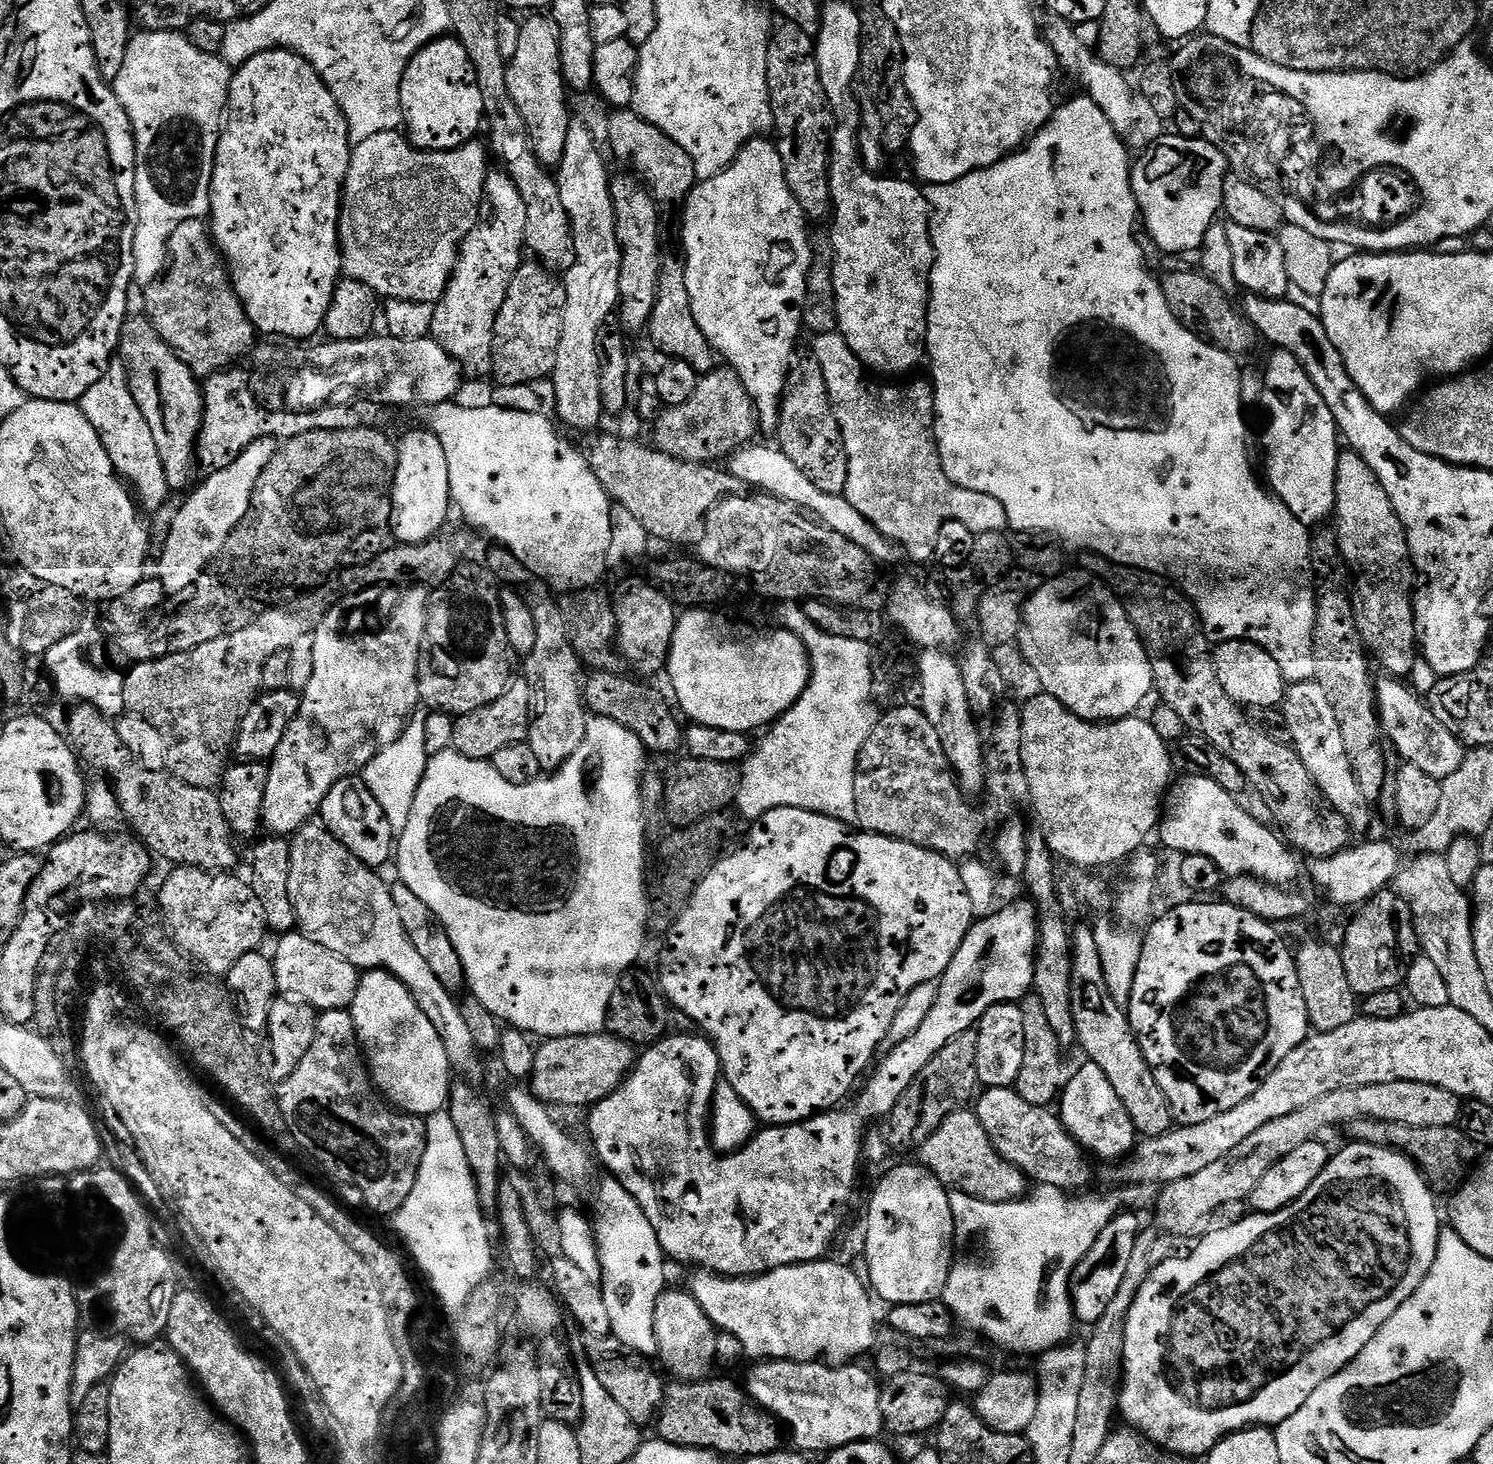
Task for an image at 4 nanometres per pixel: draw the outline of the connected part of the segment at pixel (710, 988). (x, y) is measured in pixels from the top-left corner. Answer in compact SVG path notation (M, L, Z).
M775 808L749 828L752 829L749 830L744 845L741 848L733 847L717 859L700 880L700 885L694 890L676 923L668 929L668 945L660 956L658 983L669 1005L675 1011L677 1008L682 1015L689 1016L701 1028L697 1029L712 1041L720 1056L723 1079L728 1079L728 1084L732 1087L729 1088L731 1095L742 1098L742 1102L761 1125L801 1124L825 1110L841 1107L849 1099L858 1081L869 1071L873 1063L872 1055L881 1051L880 1043L885 1043L905 996L918 986L939 981L944 975L958 946L962 946L968 929L974 923L974 913L970 897L966 894L966 886L962 886L959 867L947 856L931 852L929 848L893 840L890 836L875 836L873 832L851 832L848 829L851 827L843 820L801 808Z

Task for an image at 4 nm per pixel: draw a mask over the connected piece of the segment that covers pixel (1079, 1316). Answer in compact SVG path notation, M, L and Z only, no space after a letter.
M1120 1212L1117 1216L1115 1213L1109 1219L1106 1230L1102 1230L1102 1234L1098 1234L1094 1246L1090 1246L1086 1258L1082 1258L1082 1262L1078 1262L1078 1266L1070 1277L1070 1291L1072 1311L1079 1323L1081 1320L1082 1323L1088 1324L1087 1326L1094 1326L1100 1321L1102 1314L1106 1312L1106 1306L1110 1306L1111 1299L1118 1292L1118 1286L1122 1284L1122 1277L1126 1274L1141 1231L1142 1225L1134 1213Z

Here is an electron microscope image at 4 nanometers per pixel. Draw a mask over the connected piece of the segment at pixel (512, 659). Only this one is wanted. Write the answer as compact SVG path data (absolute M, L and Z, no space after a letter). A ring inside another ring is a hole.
M468 562L461 563L455 574L435 589L418 662L423 707L457 717L502 698L514 679L512 671L517 671L518 657L506 638L500 593L498 581L487 566Z

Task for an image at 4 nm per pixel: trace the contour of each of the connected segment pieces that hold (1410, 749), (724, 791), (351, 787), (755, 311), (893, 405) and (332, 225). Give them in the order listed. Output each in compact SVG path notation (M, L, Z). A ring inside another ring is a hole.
M1387 674L1375 681L1376 707L1380 714L1380 726L1387 743L1396 747L1399 758L1405 764L1418 766L1430 774L1430 778L1443 781L1462 766L1466 755L1465 745L1460 743L1459 736L1452 732L1430 711L1427 703L1420 700L1407 688L1405 681Z
M691 758L683 759L678 761L677 764L670 765L668 773L663 773L662 776L664 785L662 805L664 804L664 812L668 815L668 820L672 823L672 826L693 824L704 816L731 809L736 799L736 791L740 789L740 773L737 765L727 764L726 762L706 762L705 760Z
M348 776L337 782L330 790L330 794L326 794L318 816L329 834L338 838L338 842L342 842L342 846L346 846L346 850L350 850L350 854L354 854L354 858L358 858L367 868L383 869L383 864L393 859L392 827L390 822L386 822L382 806L378 806L374 794L370 794L363 779Z
M768 138L751 140L738 154L738 158L726 170L722 170L714 178L701 180L692 189L688 199L683 201L684 208L684 262L683 272L686 274L686 286L688 301L694 310L694 322L698 322L698 330L706 334L706 338L712 344L712 351L722 357L723 363L732 368L742 378L742 386L750 394L750 398L756 407L756 416L760 419L759 431L768 434L775 433L780 421L780 399L784 396L784 390L788 387L788 367L792 365L792 357L797 351L796 339L802 333L804 323L804 299L806 298L806 278L812 265L813 241L808 241L809 221L804 215L802 206L790 194L790 186L786 186L786 170L782 166L782 154L777 150L775 143Z
M839 331L819 333L813 340L816 341L810 344L810 351L816 355L818 363L822 365L822 374L826 377L826 390L830 394L830 402L834 406L834 414L838 418L838 426L842 430L842 438L846 446L848 473L846 474L843 496L848 499L850 506L854 506L854 510L858 510L858 514L862 514L862 518L869 520L887 540L891 540L893 544L902 549L905 557L909 556L912 560L931 561L935 557L938 530L942 530L942 526L951 520L964 523L971 532L977 534L981 532L1004 532L1008 528L1006 510L1002 506L1002 502L998 502L998 498L994 498L990 494L978 494L978 490L966 490L955 484L946 474L946 470L942 466L940 452L936 449L936 395L933 394L931 383L927 379L916 380L913 384L904 384L901 388L896 385L899 384L896 382L884 382L884 385L875 384L872 381L875 379L866 371L864 365L854 354L854 350L850 350L850 346L845 342Z
M275 48L269 52L258 54L254 58L250 58L245 64L239 65L232 73L232 85L228 91L228 106L226 109L226 119L224 127L220 133L220 141L218 142L218 150L216 151L216 165L214 166L214 174L212 175L212 211L210 213L210 231L212 239L216 241L216 247L219 248L221 256L224 257L228 271L232 278L232 284L236 287L236 293L241 302L244 303L244 309L248 315L248 320L256 327L257 333L264 332L281 332L284 336L289 336L292 342L304 342L307 336L312 336L317 331L323 329L324 319L326 318L326 310L330 310L330 302L334 298L334 290L342 276L342 258L340 257L340 202L344 194L344 183L346 182L346 174L350 166L350 158L352 157L353 145L350 141L350 133L348 131L348 120L342 114L342 110L338 106L338 102L334 98L334 94L330 94L330 90L322 82L322 78L314 70L314 66L309 60L302 59L296 52L290 52L286 48Z

